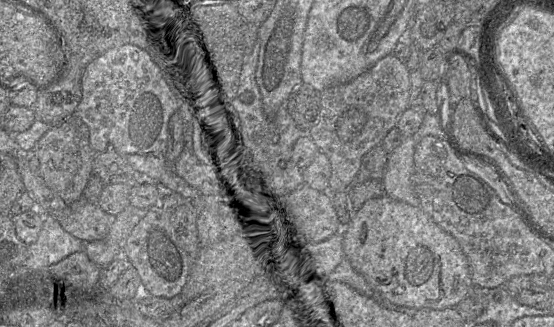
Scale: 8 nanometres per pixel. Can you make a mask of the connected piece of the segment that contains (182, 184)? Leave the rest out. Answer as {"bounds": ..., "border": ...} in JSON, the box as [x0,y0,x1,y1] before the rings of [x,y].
{"bounds":[75,43,202,199],"border":[[[129,43],[110,48],[85,68],[81,78],[81,99],[75,114],[89,129],[89,142],[95,152],[111,148],[124,156],[144,179],[187,199],[202,193],[178,177],[165,158],[167,124],[178,102],[166,87],[145,49]]]}

